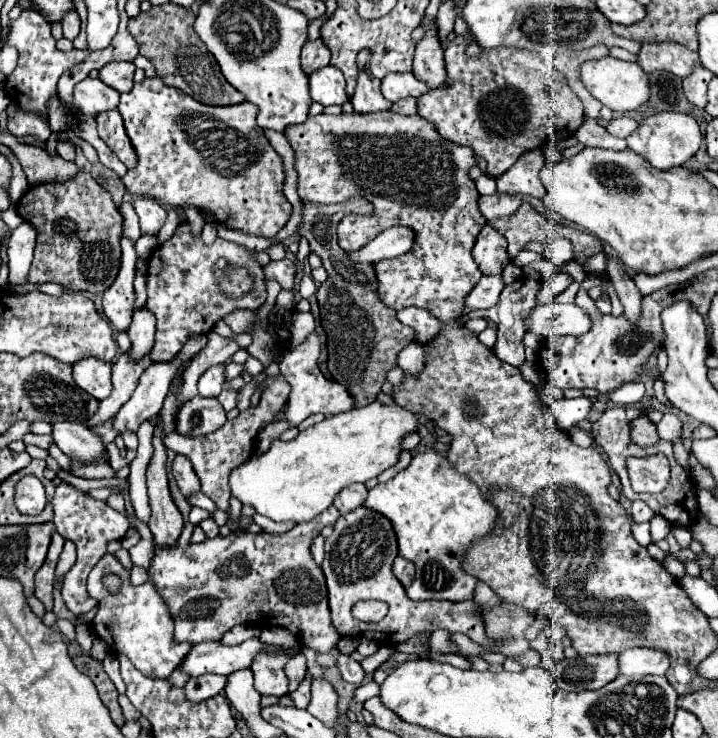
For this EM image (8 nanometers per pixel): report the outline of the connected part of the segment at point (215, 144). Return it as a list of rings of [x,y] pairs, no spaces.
[[[158,76],[146,78],[134,84],[130,94],[120,96],[118,110],[124,118],[126,134],[138,156],[138,164],[126,172],[120,182],[134,196],[150,196],[162,204],[178,206],[182,202],[196,206],[204,212],[212,212],[216,222],[244,230],[248,234],[276,236],[292,216],[292,204],[284,198],[284,170],[282,160],[276,150],[268,144],[264,130],[258,128],[256,116],[258,108],[252,102],[242,102],[238,106],[206,106],[194,102],[194,98],[182,94],[180,90],[162,86]]]

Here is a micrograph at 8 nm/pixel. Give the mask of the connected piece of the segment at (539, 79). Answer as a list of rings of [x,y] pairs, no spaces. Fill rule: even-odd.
[[[456,36],[444,50],[446,70],[448,70],[448,84],[430,90],[428,94],[418,98],[418,114],[432,122],[440,136],[452,140],[460,146],[472,148],[478,156],[486,160],[486,172],[492,178],[502,176],[524,152],[544,148],[552,142],[562,142],[570,138],[580,124],[584,122],[584,106],[580,98],[570,90],[566,84],[566,76],[558,72],[552,64],[546,64],[538,54],[518,48],[492,48],[482,50],[480,56],[472,58],[466,56],[466,44],[470,38]]]

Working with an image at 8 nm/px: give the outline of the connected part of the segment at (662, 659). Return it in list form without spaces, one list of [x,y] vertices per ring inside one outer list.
[[[630,648],[618,656],[618,670],[624,676],[640,678],[646,674],[666,674],[666,666],[670,666],[670,658],[662,654],[662,650],[644,650],[644,648]]]

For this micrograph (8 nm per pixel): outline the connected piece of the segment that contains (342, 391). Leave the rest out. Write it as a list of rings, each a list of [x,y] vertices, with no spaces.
[[[312,334],[304,344],[288,350],[284,354],[284,360],[280,362],[280,372],[292,386],[290,400],[286,404],[286,420],[292,422],[294,426],[298,426],[304,418],[308,418],[310,414],[316,414],[316,412],[320,412],[324,416],[334,416],[334,414],[348,412],[354,408],[354,398],[350,396],[350,392],[342,384],[324,378],[324,374],[320,372],[320,368],[318,368],[320,346],[318,344],[320,344],[318,336]]]

